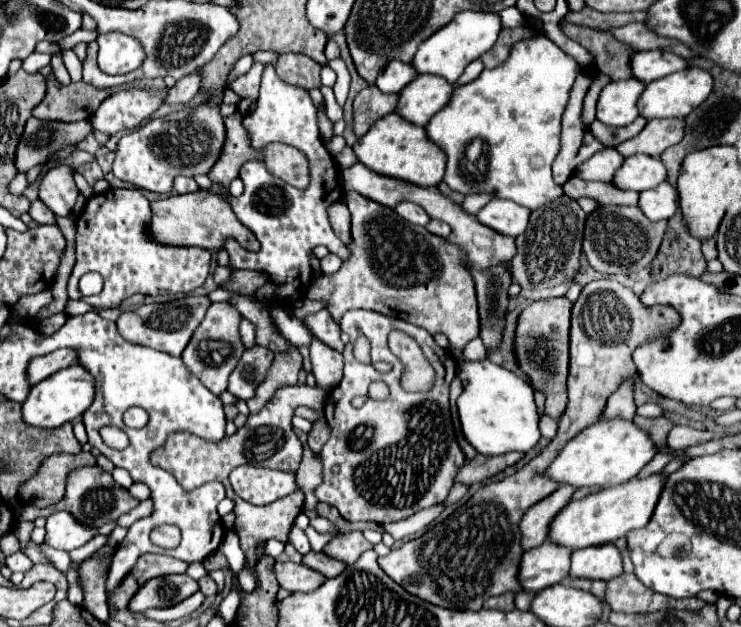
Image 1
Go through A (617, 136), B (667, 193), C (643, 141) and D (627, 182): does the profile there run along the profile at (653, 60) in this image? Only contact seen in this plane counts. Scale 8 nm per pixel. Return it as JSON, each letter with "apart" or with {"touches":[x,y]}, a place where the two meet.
{"A":"apart","B":"apart","C":"apart","D":"apart"}

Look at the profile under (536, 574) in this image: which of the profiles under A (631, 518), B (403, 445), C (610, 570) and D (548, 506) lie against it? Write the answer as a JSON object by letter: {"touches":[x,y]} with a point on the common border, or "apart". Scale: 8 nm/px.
{"A":{"touches":[560,545]},"B":"apart","C":{"touches":[569,565]},"D":{"touches":[535,546]}}

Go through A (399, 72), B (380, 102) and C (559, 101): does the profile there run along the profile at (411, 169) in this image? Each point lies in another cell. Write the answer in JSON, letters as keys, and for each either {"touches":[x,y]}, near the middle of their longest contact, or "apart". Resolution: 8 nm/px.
{"A":"apart","B":{"touches":[376,122]},"C":{"touches":[440,149]}}

